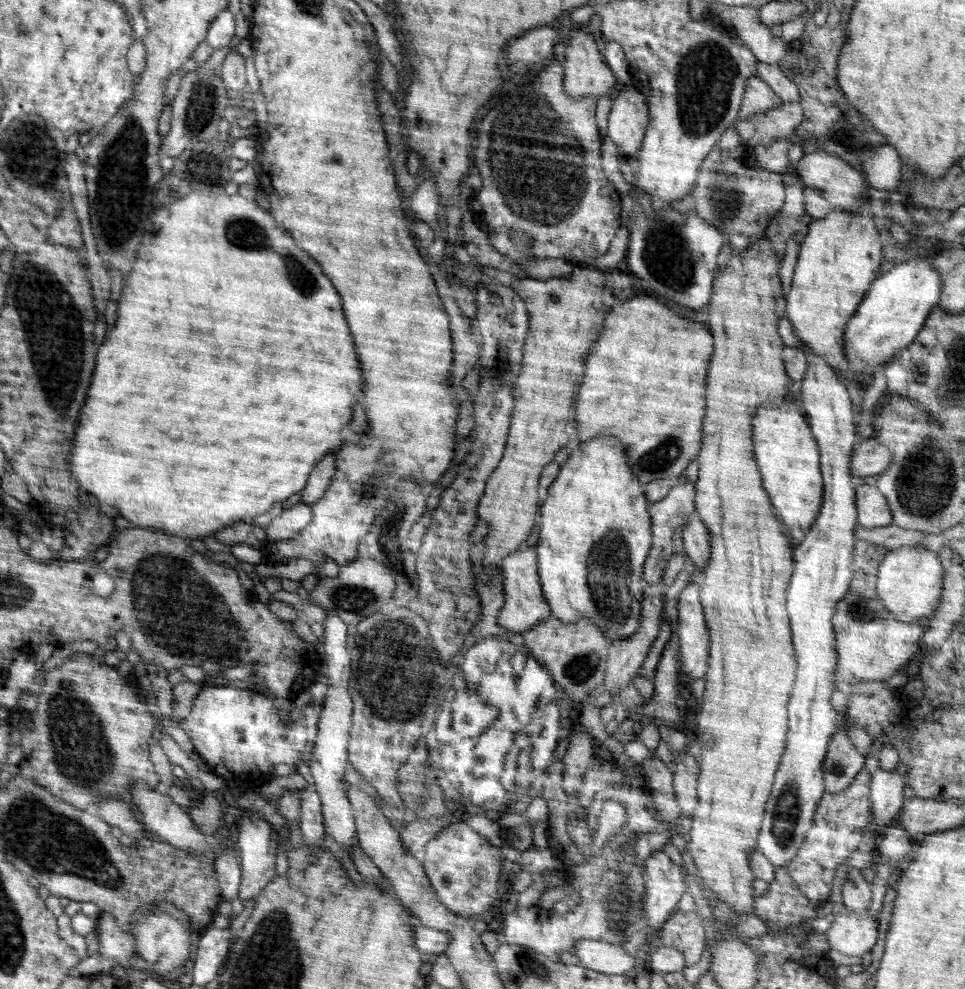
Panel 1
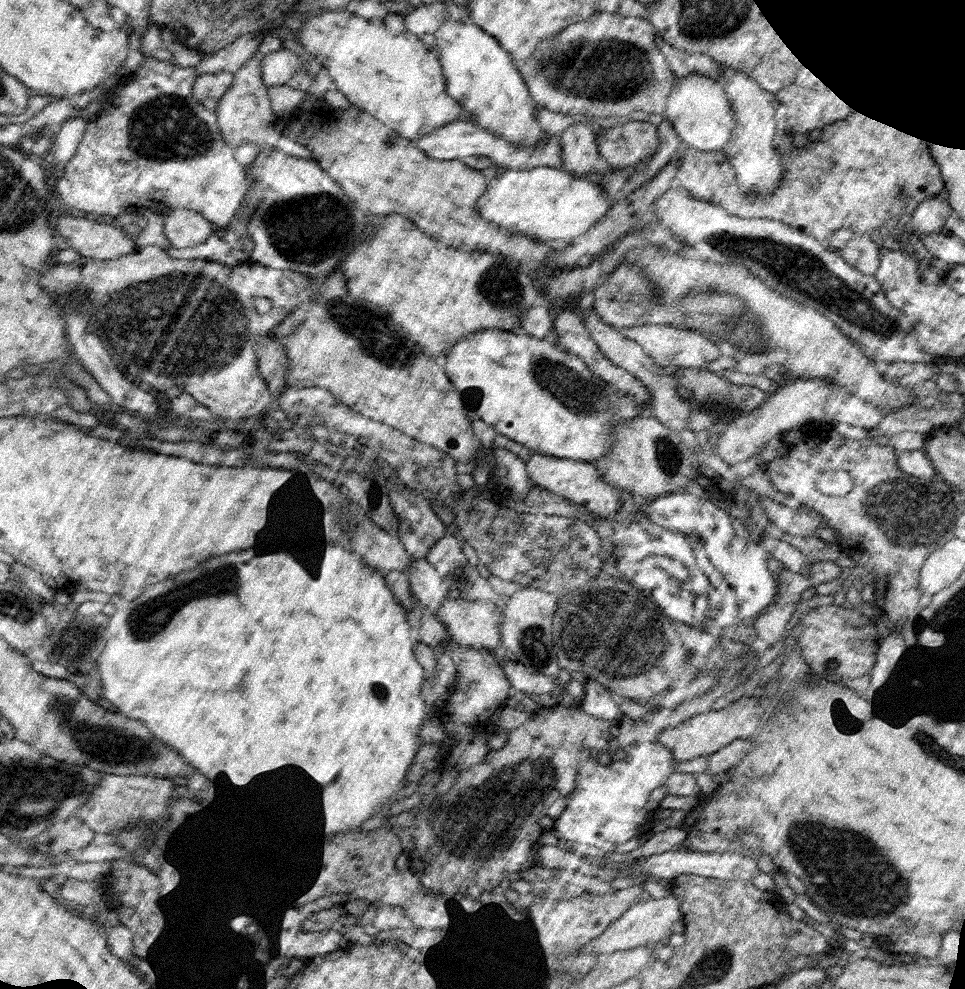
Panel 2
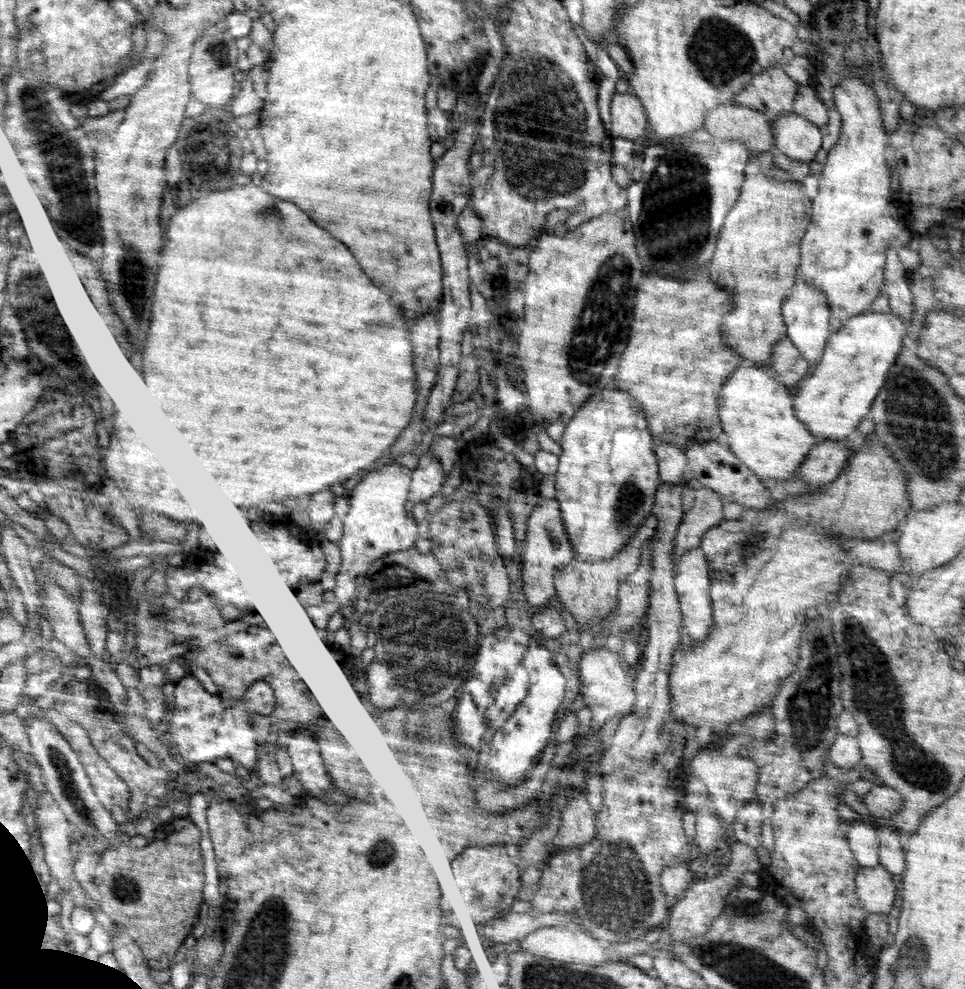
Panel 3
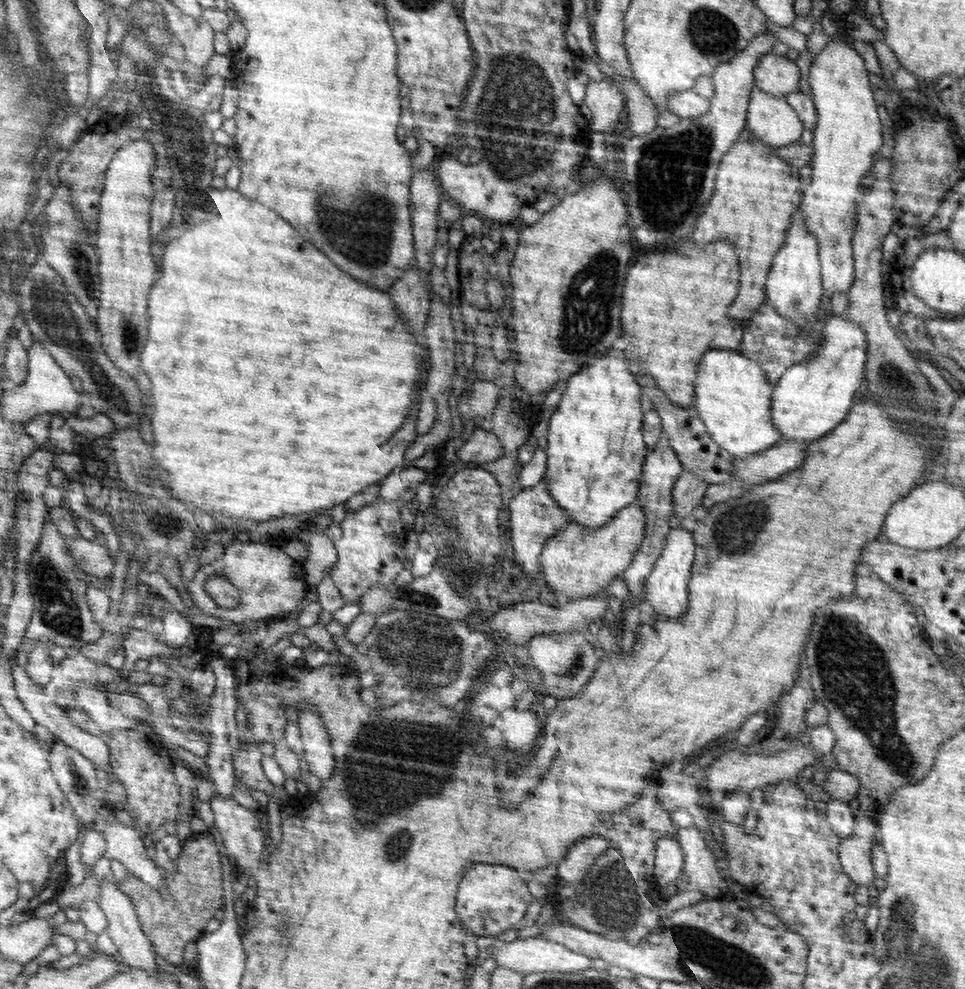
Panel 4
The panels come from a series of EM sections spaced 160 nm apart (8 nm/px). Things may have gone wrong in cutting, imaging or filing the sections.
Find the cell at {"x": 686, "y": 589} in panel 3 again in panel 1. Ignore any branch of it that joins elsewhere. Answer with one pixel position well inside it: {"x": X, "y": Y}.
{"x": 694, "y": 638}

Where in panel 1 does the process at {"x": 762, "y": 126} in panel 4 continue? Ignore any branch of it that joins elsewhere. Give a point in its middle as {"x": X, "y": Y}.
{"x": 843, "y": 186}

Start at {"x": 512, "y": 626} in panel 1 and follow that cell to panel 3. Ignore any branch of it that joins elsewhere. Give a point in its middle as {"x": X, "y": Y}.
{"x": 548, "y": 547}

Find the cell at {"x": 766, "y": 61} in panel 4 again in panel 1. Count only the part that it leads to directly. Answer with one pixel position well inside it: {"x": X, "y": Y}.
{"x": 759, "y": 98}

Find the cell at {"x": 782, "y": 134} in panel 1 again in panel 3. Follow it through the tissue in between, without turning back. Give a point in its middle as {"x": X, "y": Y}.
{"x": 745, "y": 124}

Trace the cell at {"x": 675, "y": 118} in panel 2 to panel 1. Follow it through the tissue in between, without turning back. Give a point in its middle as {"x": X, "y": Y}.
{"x": 910, "y": 580}

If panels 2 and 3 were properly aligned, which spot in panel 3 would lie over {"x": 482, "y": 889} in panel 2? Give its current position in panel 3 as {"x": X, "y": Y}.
{"x": 107, "y": 640}

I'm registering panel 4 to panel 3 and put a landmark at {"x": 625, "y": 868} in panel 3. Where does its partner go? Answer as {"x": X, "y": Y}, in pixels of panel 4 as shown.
{"x": 628, "y": 882}

